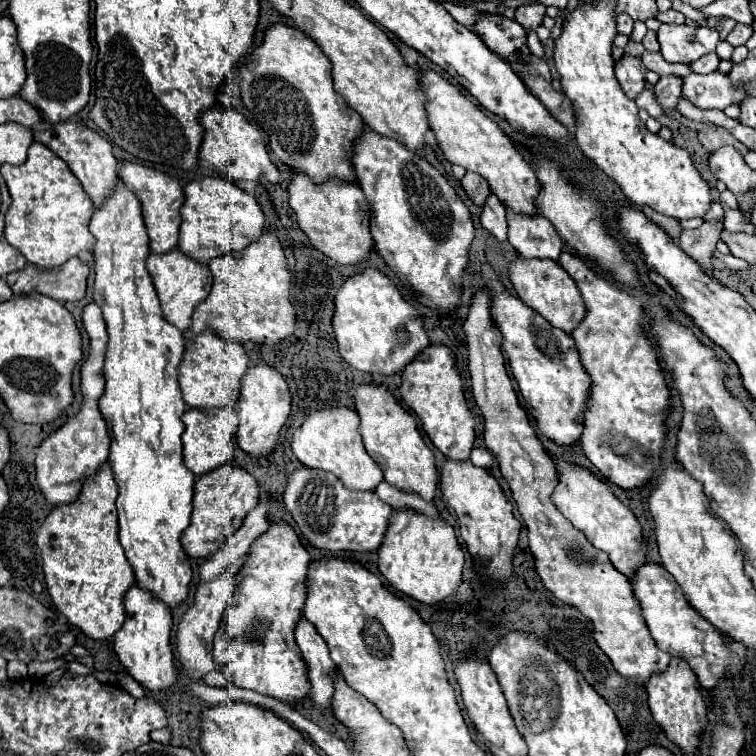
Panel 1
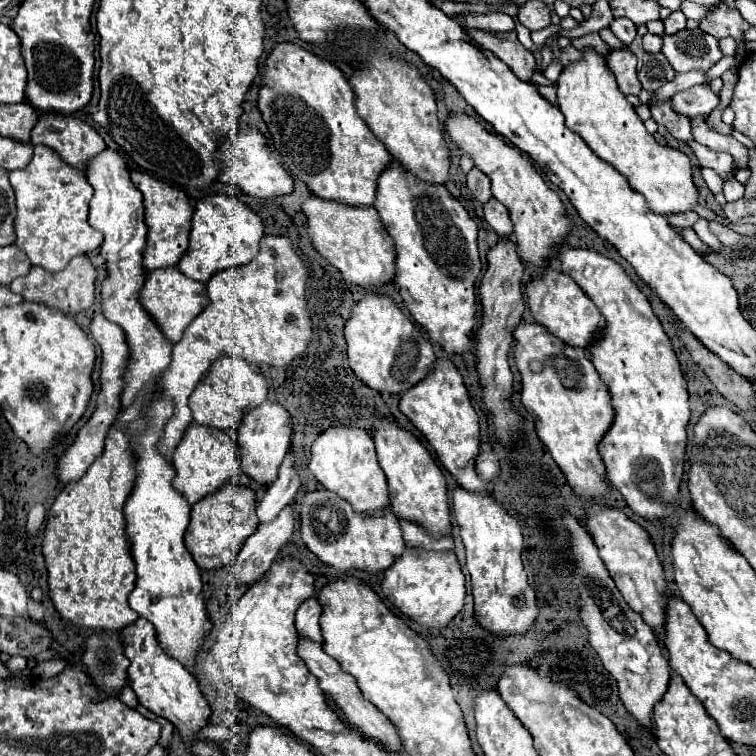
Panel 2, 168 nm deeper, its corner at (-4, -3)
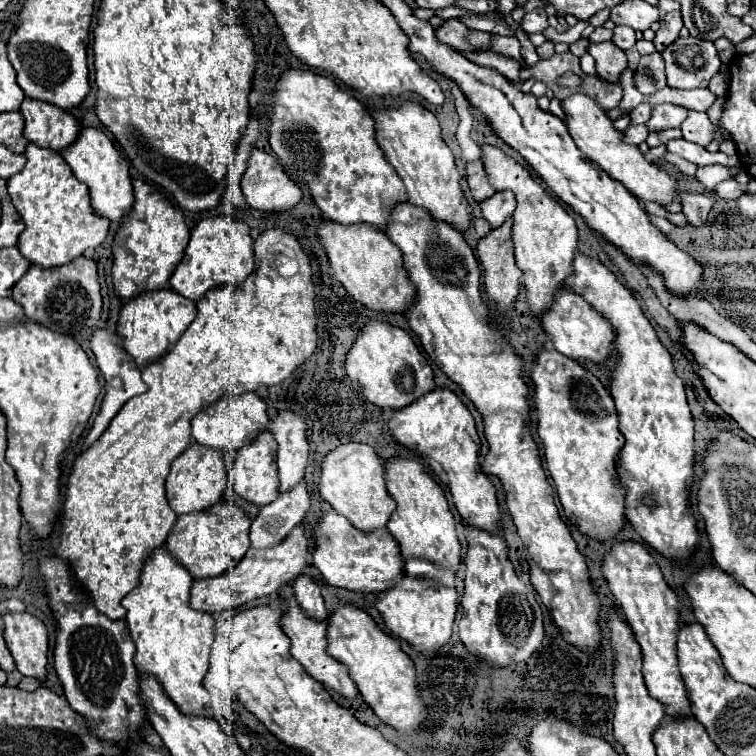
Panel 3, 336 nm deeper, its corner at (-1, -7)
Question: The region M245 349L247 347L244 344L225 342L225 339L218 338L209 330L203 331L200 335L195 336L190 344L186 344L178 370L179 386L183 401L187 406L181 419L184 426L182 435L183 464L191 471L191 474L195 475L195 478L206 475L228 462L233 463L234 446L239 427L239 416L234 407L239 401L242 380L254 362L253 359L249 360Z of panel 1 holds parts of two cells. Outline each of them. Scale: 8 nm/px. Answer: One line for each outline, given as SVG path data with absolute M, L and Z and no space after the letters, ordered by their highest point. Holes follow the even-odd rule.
M209 330L203 331L200 335L195 336L190 344L186 344L183 359L178 370L178 380L183 401L185 401L187 408L214 410L223 409L224 407L234 408L238 404L242 380L250 365L254 362L253 359L249 360L245 349L247 347L244 344L225 342L225 339L218 338L216 334Z
M187 408L181 419L184 430L182 435L183 464L195 478L206 475L221 465L233 463L236 434L239 427L239 416L235 408L223 409L190 409Z

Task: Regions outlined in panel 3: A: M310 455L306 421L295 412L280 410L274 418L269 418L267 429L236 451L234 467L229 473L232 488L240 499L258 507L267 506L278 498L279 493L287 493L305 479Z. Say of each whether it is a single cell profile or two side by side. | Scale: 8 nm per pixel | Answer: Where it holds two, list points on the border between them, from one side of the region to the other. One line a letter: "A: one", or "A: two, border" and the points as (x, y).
A: two, border (267, 428), (277, 444), (275, 464), (279, 492)

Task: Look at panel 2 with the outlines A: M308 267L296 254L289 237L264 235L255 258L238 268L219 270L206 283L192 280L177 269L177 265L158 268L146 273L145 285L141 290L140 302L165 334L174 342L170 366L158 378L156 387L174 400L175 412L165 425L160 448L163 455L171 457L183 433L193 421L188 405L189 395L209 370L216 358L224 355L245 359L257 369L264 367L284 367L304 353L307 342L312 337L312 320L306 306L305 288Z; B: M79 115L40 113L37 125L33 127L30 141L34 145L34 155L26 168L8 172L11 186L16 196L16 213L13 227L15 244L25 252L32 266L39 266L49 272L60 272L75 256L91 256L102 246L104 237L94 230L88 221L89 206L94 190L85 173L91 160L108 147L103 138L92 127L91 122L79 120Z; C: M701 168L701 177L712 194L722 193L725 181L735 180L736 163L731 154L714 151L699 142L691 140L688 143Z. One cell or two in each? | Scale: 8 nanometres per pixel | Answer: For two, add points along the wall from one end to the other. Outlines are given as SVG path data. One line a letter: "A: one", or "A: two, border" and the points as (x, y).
A: two, border (206, 283), (205, 291), (208, 295), (208, 303), (188, 324), (182, 336), (174, 343)
B: two, border (34, 145), (48, 145), (63, 160), (84, 173)
C: two, border (702, 168), (710, 167), (724, 181)

